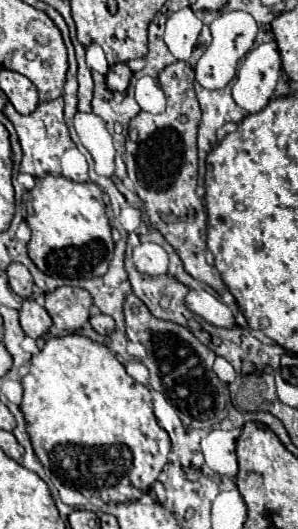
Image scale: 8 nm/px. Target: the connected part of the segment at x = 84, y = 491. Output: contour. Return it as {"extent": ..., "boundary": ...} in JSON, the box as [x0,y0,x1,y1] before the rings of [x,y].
{"extent":[21,335,171,503],"boundary":[[[83,335],[47,339],[45,347],[31,359],[29,373],[23,377],[23,389],[21,413],[37,459],[63,485],[79,491],[87,499],[99,497],[105,503],[135,501],[153,487],[157,475],[167,465],[171,441],[153,415],[149,389],[129,377],[115,353],[105,345]]]}

